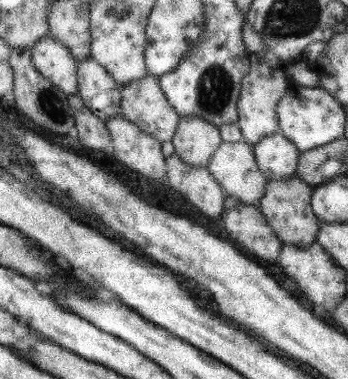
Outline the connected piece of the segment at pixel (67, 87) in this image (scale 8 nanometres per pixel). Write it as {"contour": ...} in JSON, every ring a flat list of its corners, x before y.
{"contour":[[48,34,36,42,31,49,31,57,36,70,46,80,67,95,76,94,77,70,80,62,72,56,66,46]]}

